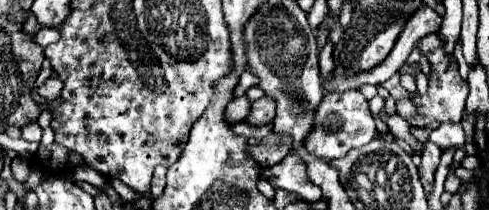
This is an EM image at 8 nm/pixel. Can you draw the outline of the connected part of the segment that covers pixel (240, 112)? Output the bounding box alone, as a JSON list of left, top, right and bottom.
[226,96,250,124]

